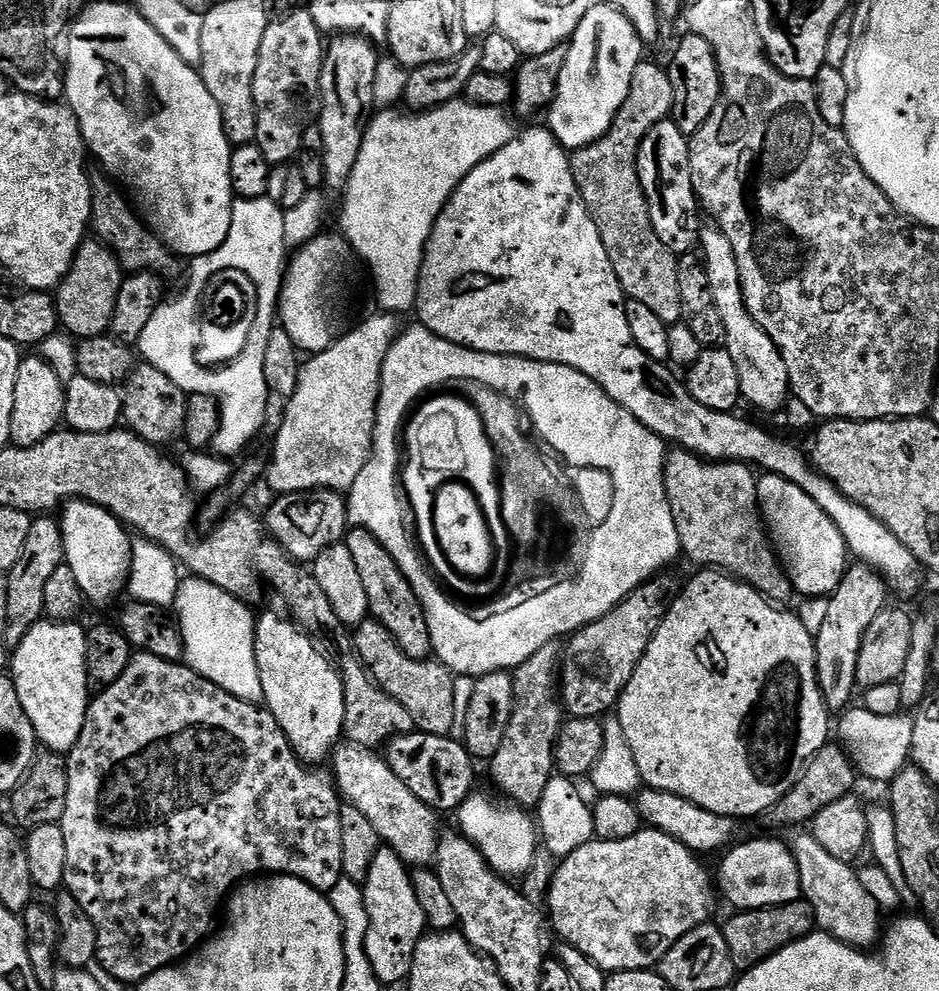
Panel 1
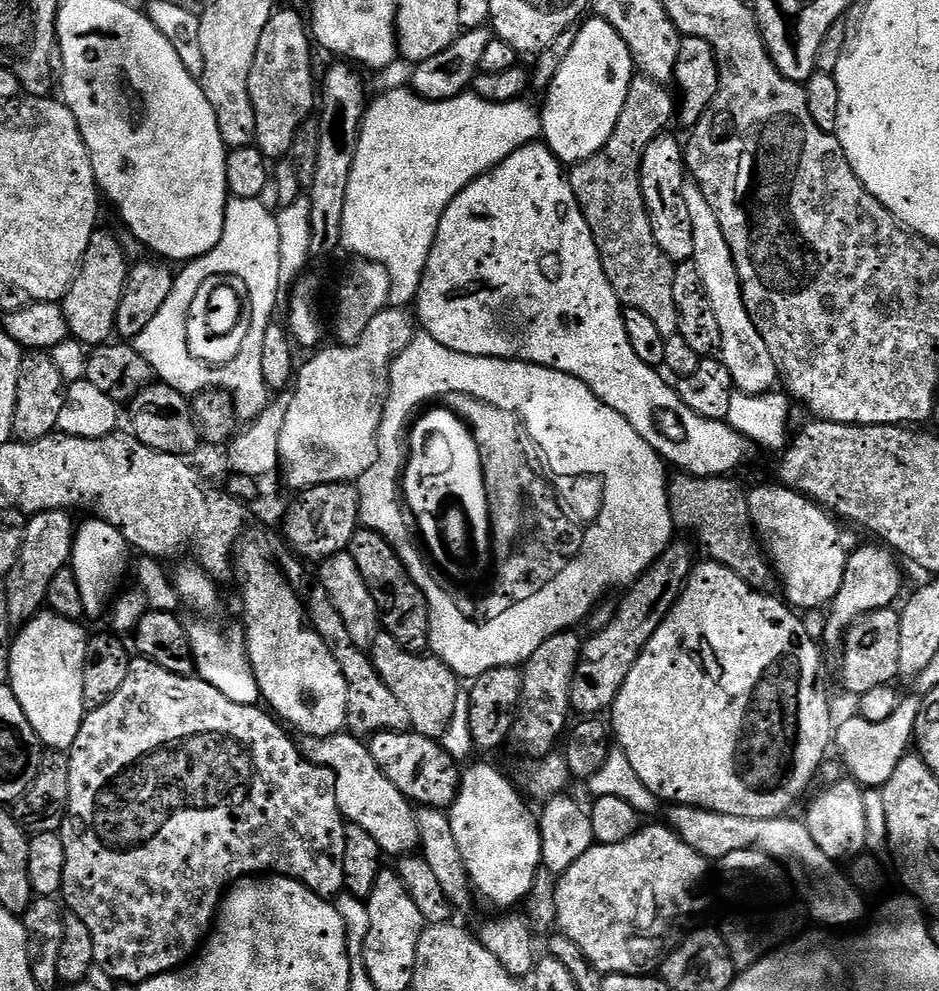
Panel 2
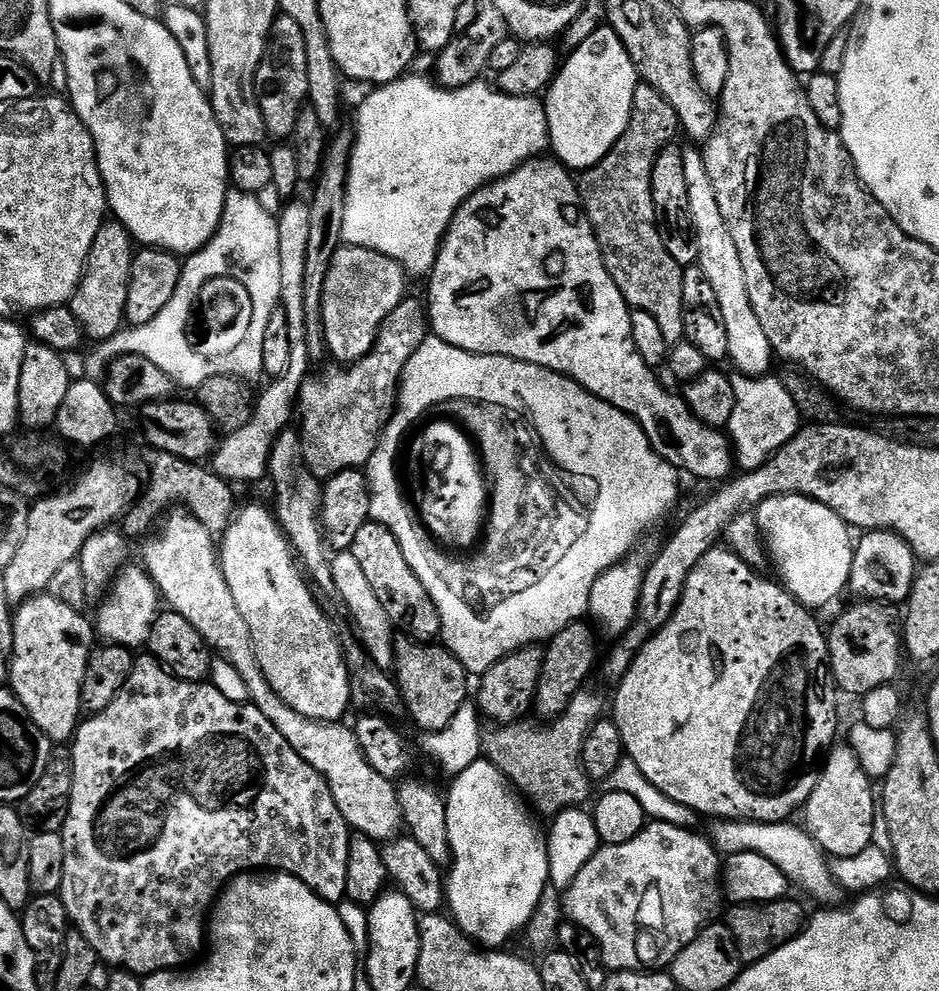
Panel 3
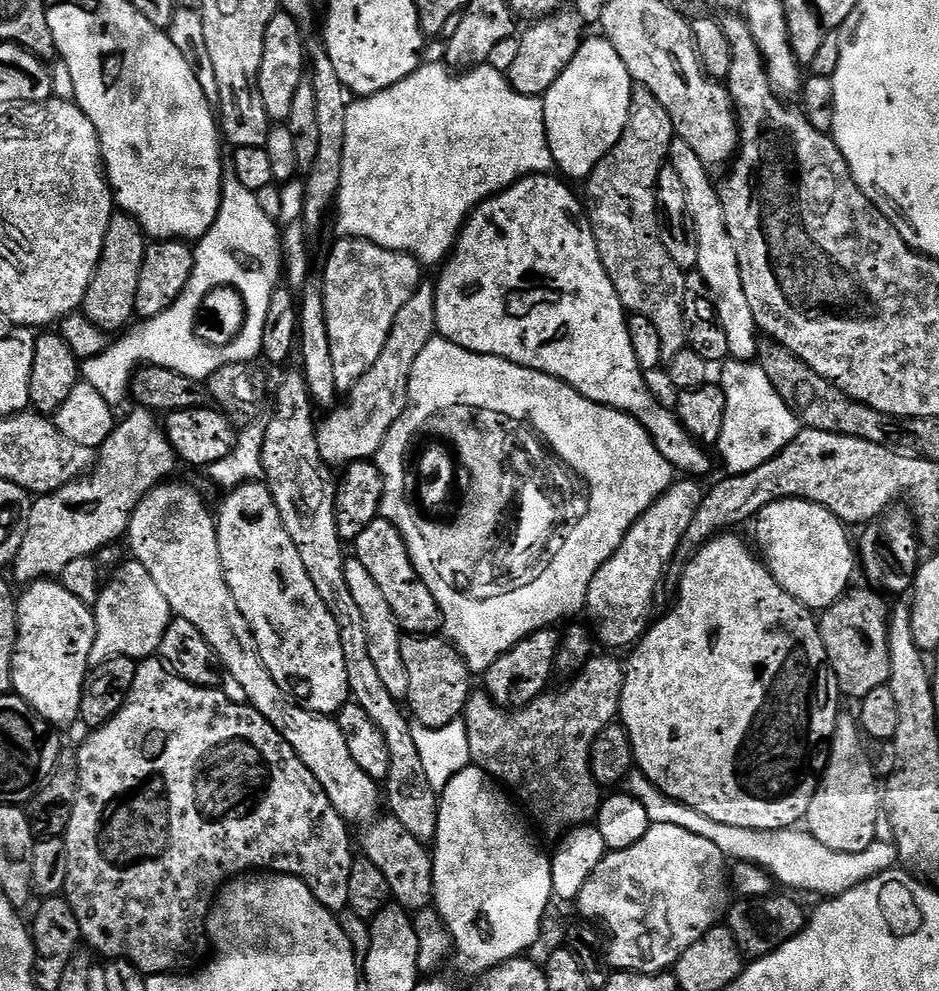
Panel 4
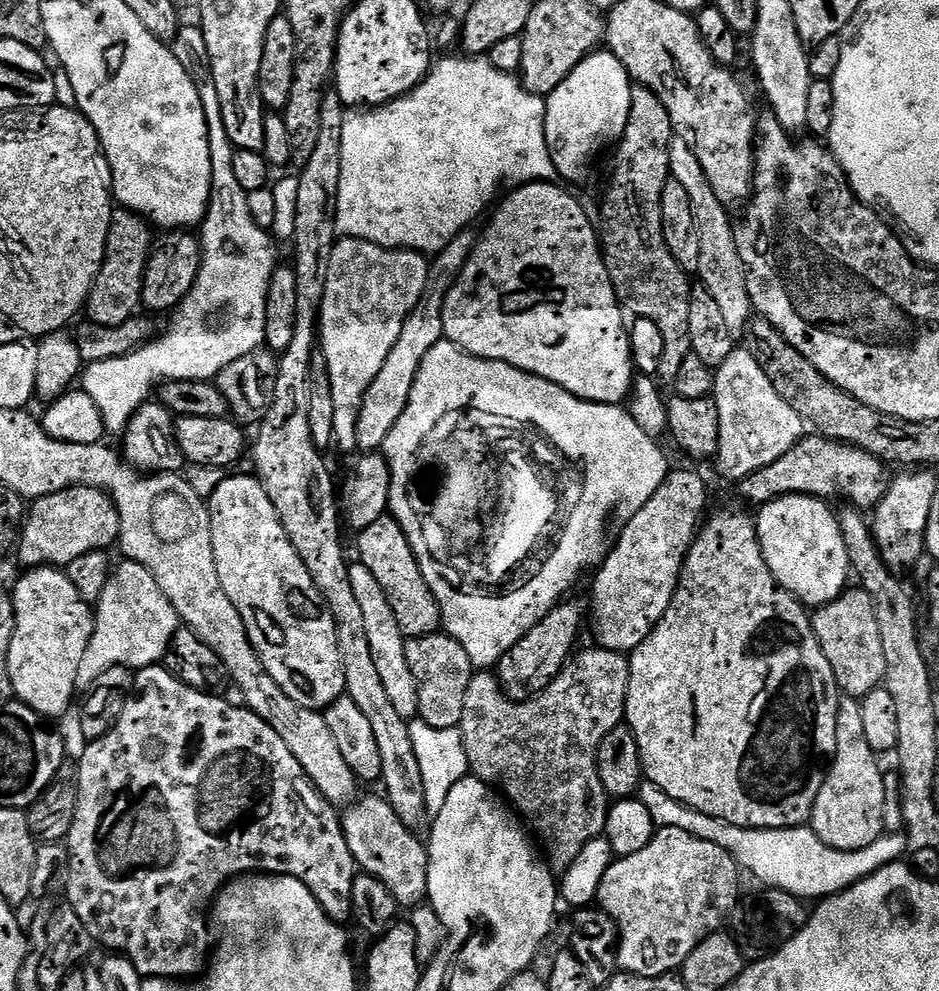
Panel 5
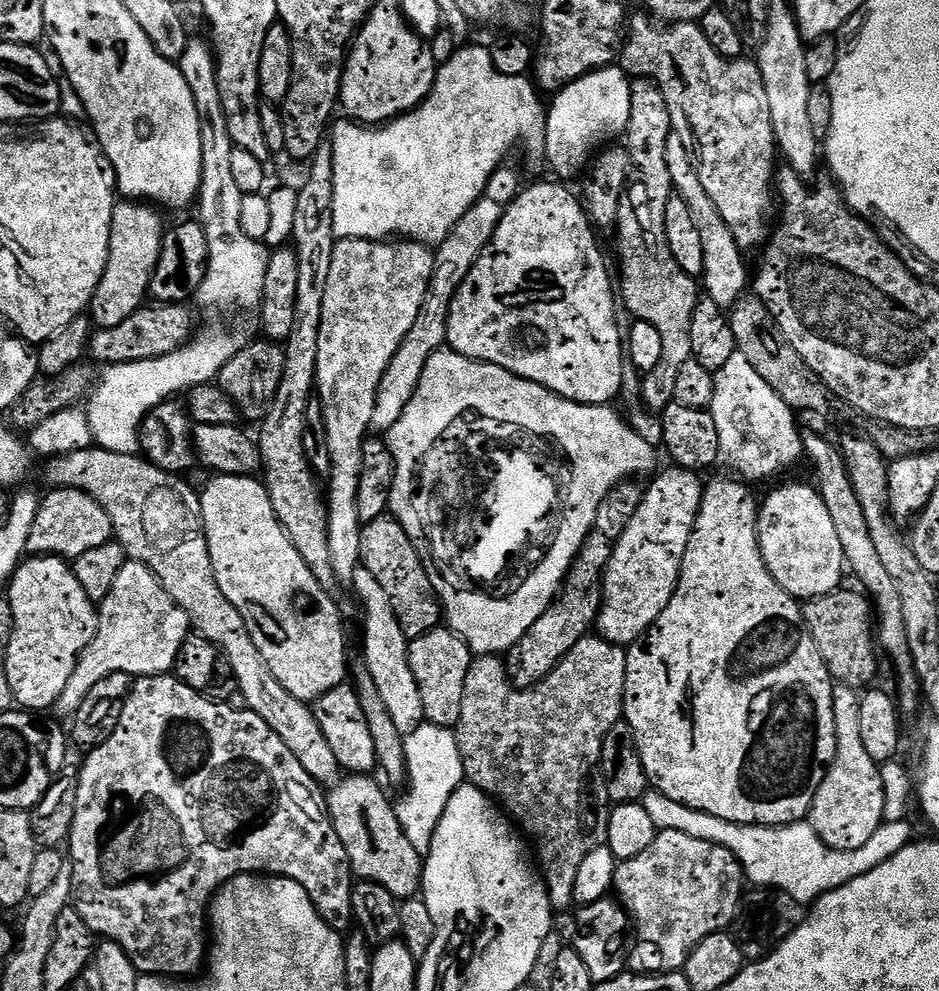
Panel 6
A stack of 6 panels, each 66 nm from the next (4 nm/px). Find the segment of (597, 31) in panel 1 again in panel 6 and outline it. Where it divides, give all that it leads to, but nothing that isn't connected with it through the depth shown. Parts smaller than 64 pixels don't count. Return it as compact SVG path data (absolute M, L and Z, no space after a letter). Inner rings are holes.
M609 66L606 68L597 68L594 72L587 72L582 78L578 78L574 82L570 82L565 88L561 88L559 92L555 93L551 97L552 105L549 103L546 108L546 115L548 121L546 122L546 138L544 139L544 160L546 164L549 164L554 171L557 172L559 179L564 182L572 182L576 175L583 173L585 169L589 167L590 161L597 155L596 148L600 148L604 143L607 142L611 136L616 136L619 134L627 133L628 123L630 122L630 90L632 85L630 83L629 77L626 75L623 67L620 66Z

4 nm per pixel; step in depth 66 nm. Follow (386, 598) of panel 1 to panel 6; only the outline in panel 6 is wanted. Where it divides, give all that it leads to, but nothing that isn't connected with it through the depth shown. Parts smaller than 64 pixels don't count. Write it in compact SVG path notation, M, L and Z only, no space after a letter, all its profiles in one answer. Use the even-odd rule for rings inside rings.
M385 514L360 529L360 562L363 568L374 574L382 590L390 594L390 606L407 634L409 641L441 627L442 605L430 578L426 574L424 557L420 555L415 539L397 517Z

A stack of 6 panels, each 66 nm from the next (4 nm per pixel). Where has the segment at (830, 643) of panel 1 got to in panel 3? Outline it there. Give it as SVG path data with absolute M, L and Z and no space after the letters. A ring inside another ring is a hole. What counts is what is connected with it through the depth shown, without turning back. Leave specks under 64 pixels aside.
M868 530L861 536L864 537L861 540L859 537L854 544L848 588L868 602L907 601L918 573L918 557L912 553L912 547L891 530Z

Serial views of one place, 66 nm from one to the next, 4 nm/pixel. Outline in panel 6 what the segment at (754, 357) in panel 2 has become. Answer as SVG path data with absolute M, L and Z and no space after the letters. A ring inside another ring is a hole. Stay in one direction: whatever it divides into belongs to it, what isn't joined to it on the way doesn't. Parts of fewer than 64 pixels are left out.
M675 134L668 139L666 162L670 166L672 187L686 202L686 206L690 206L690 214L694 218L694 223L698 226L698 234L702 238L703 291L710 298L714 298L714 302L718 302L720 308L731 310L750 288L748 268L744 265L745 253L738 246L730 226L722 218L722 214L718 214L714 202L710 202L710 194L706 194L706 189L703 188L696 173L696 167L692 165L692 156L686 150L686 146L682 146L682 138L678 138Z

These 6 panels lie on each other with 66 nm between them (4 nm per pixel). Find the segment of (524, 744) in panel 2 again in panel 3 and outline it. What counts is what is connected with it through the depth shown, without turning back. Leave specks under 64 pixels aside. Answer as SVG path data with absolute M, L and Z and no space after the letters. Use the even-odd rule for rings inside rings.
M577 622L566 626L566 630L558 630L558 634L547 641L544 648L544 661L542 662L542 674L536 690L536 702L534 705L535 715L540 715L539 719L544 722L551 722L556 717L561 716L570 706L574 694L578 694L585 687L584 679L592 672L592 667L597 667L598 656L596 660L596 640L598 636L587 623Z

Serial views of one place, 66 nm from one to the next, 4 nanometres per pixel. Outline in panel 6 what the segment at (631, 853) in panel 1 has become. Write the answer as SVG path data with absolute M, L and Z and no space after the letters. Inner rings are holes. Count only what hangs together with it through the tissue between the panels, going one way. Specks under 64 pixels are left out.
M678 830L657 831L654 842L650 842L650 850L638 854L638 858L619 861L616 866L614 892L620 895L619 903L634 925L631 971L645 974L681 971L702 938L710 938L710 934L733 927L746 892L744 884L744 869L730 850L690 838L690 834L682 834Z

